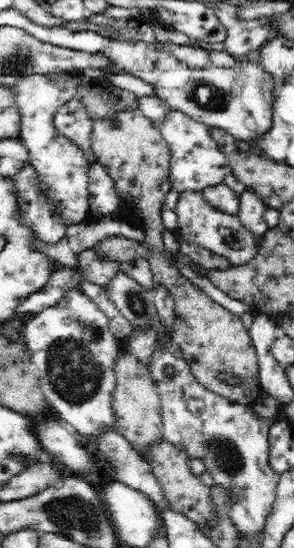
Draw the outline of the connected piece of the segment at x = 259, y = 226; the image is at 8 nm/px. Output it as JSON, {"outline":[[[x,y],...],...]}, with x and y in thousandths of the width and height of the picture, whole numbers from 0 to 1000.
{"outline":[[[844,343],[816,356],[816,367],[810,400],[840,420],[850,420],[857,431],[871,431],[881,451],[915,416],[898,400],[898,387],[912,378],[884,363],[884,358],[871,356],[871,350],[847,349]]]}

